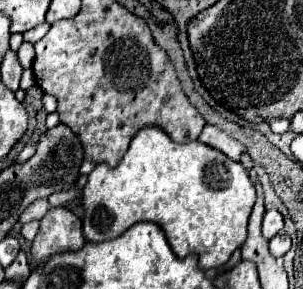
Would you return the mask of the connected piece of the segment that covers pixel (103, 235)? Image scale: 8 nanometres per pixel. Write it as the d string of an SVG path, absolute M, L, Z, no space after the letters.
M145 125L131 139L131 145L125 157L117 163L117 167L109 167L107 163L97 165L83 187L83 235L91 243L103 243L107 239L119 237L131 225L139 221L157 223L171 243L171 249L177 257L185 257L189 253L199 255L201 269L221 267L229 261L231 253L243 245L247 237L247 219L251 207L255 203L255 187L243 169L241 163L231 161L221 151L215 151L201 141L191 143L175 143L171 137L157 125Z

